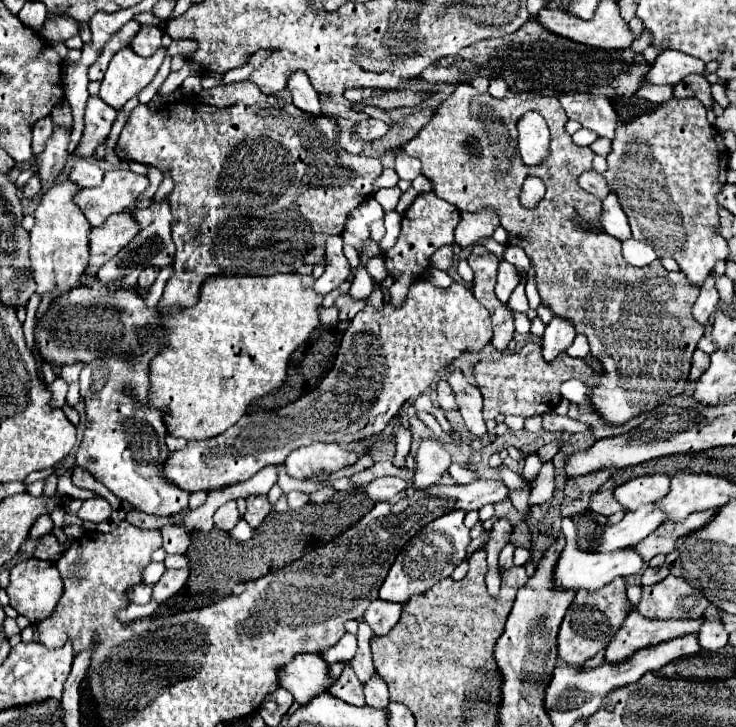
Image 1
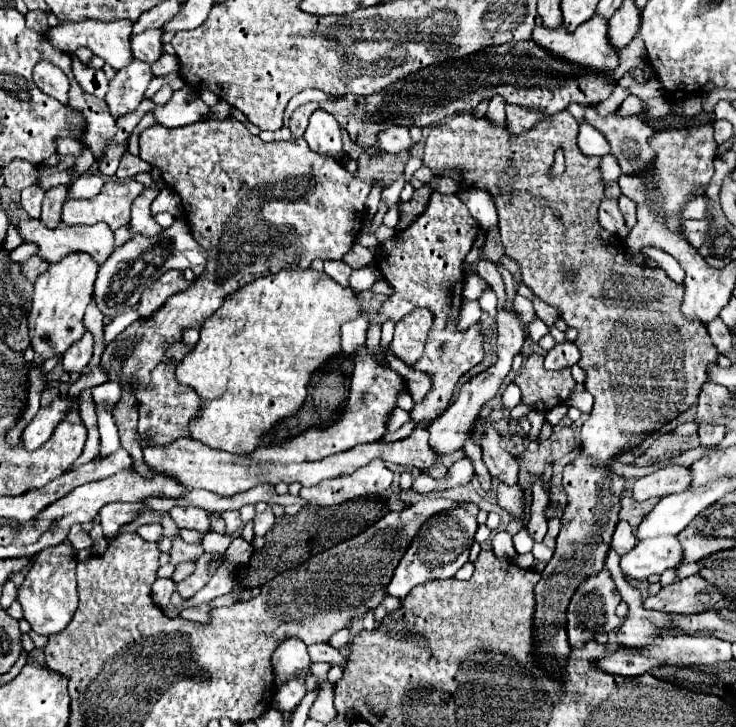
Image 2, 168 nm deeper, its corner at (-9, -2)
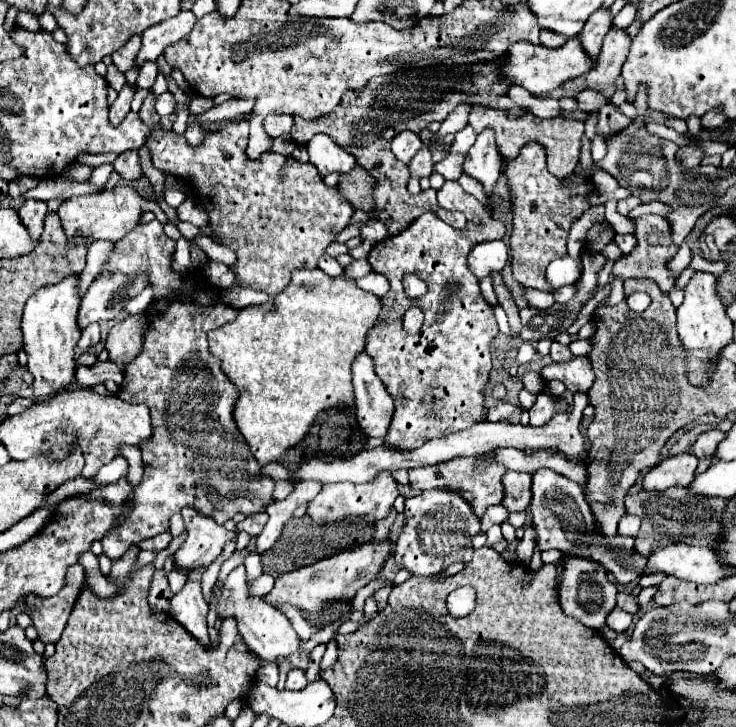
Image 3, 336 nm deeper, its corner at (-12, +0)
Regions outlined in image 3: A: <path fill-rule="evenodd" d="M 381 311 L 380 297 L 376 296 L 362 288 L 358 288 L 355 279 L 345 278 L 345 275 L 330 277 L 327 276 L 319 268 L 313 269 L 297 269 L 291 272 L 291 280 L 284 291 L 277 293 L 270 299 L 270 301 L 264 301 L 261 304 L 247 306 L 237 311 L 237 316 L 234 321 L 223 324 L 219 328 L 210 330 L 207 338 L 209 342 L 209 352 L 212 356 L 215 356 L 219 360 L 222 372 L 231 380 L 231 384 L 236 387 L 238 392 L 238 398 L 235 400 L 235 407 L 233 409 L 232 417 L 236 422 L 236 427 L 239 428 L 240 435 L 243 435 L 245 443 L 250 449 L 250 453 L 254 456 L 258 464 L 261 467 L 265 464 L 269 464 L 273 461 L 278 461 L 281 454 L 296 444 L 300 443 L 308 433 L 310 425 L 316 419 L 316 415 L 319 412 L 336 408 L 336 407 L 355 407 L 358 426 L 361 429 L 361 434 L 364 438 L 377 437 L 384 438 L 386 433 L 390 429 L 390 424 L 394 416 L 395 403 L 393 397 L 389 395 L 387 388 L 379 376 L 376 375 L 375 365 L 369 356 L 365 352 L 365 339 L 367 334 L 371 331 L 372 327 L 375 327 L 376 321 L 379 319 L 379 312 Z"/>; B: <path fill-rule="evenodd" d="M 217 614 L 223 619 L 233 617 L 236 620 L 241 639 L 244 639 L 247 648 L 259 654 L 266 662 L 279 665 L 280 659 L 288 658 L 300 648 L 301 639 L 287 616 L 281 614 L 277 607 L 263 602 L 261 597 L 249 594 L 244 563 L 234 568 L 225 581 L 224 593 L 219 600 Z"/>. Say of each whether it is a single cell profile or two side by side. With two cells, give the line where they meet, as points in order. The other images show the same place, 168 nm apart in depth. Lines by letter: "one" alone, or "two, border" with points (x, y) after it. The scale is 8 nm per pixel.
A: two, border (364, 351), (360, 351), (353, 358), (350, 366), (354, 405)
B: one

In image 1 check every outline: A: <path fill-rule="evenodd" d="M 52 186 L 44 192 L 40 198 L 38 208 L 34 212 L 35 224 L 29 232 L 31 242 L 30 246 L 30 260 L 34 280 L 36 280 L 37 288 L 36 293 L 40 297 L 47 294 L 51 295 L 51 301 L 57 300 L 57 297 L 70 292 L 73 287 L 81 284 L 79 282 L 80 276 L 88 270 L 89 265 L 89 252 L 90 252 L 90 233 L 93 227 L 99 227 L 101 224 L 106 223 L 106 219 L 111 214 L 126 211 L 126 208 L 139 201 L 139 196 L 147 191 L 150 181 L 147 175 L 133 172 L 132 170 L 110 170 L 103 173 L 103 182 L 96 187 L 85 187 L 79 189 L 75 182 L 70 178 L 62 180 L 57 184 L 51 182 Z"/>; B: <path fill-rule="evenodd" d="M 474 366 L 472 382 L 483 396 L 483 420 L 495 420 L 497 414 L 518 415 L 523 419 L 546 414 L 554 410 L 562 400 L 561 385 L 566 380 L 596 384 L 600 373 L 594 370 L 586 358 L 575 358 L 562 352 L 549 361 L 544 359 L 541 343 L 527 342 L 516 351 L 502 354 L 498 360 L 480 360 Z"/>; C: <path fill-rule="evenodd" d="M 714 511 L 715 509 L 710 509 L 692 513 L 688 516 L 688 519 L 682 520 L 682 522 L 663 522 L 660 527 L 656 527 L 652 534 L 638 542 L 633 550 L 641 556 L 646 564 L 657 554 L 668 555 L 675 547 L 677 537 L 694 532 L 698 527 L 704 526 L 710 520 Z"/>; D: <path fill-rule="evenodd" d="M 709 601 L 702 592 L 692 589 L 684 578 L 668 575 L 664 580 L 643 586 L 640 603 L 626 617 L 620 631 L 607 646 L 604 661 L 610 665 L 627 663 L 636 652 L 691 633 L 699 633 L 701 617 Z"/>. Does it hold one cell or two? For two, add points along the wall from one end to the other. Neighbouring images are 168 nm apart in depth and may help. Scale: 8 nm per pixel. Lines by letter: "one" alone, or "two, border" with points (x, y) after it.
A: two, border (79, 189), (72, 199), (84, 217), (93, 226)
B: one
C: one
D: two, border (634, 608), (636, 612), (647, 619), (700, 619)

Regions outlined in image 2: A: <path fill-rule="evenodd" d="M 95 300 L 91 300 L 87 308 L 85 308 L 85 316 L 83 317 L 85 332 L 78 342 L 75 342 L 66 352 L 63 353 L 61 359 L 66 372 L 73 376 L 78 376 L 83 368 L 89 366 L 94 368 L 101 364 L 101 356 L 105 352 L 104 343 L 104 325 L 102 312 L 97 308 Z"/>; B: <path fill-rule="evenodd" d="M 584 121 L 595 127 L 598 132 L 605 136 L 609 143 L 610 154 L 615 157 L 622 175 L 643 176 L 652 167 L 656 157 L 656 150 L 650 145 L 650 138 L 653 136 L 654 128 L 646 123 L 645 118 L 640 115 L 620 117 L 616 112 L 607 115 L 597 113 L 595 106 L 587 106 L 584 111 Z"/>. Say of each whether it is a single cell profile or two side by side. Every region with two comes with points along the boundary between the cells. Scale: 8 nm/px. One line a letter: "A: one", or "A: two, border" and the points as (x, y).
A: two, border (88, 331), (93, 337), (93, 349), (87, 365)
B: one

